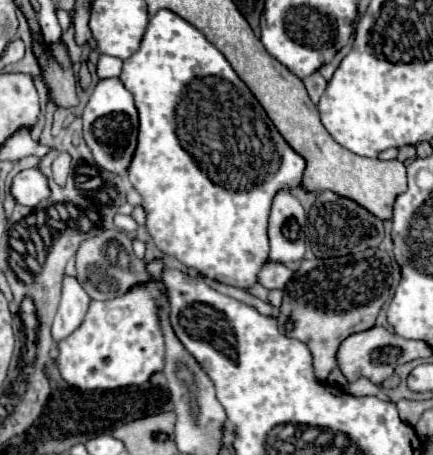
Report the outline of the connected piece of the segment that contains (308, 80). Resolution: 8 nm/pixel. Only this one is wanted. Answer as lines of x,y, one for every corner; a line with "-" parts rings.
317,71
317,73
309,75
309,77
305,77
303,83
305,83
305,87
307,87
307,93
309,93
311,101
317,105
319,99
321,99
321,95
323,95
323,91
325,91
325,87
327,87
327,81
325,81
325,79
321,77
321,73

